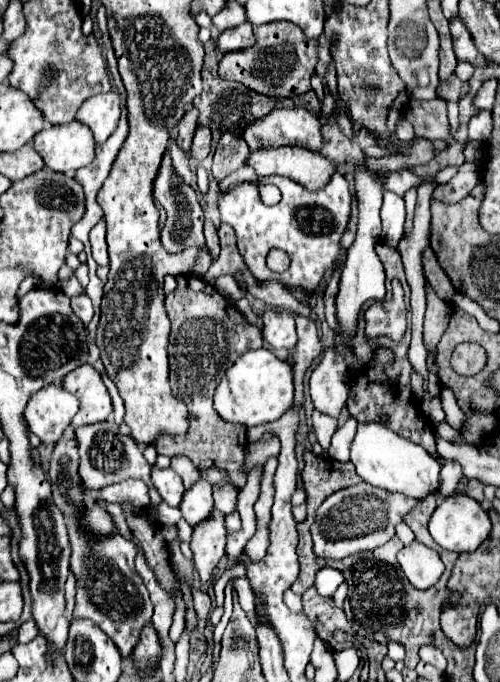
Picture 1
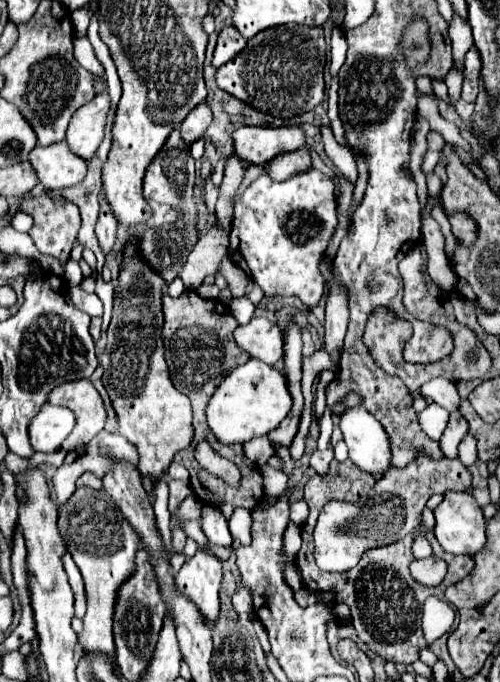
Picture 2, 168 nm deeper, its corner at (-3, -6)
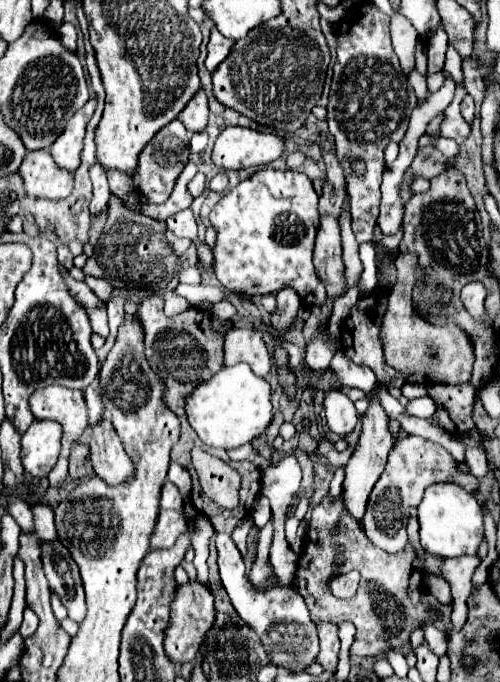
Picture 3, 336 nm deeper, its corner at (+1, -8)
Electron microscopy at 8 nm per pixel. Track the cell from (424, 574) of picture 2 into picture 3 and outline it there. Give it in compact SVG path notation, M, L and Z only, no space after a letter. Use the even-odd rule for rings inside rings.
M429 576L429 582L431 582L431 596L435 596L441 604L451 604L453 598L451 598L451 588L449 584L443 580L443 578L435 578L435 576Z

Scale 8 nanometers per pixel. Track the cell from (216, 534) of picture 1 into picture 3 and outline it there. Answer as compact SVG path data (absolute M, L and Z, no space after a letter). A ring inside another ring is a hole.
M187 582L177 588L177 598L173 600L173 606L171 606L171 626L167 628L167 634L165 634L165 652L177 666L181 666L185 660L195 658L199 644L205 640L207 632L213 626L213 620L215 620L213 594L203 584Z

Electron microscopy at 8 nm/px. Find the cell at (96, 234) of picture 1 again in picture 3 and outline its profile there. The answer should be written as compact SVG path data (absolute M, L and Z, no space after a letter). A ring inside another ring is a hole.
M93 164L89 168L89 174L91 174L91 182L93 182L93 198L91 198L91 214L99 214L103 208L107 208L107 202L111 198L111 192L109 192L109 184L107 184L107 176L105 176L105 170L101 168L101 164Z

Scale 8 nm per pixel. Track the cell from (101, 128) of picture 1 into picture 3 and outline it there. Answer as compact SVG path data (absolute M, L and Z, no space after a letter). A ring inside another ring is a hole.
M91 98L89 104L85 104L85 108L81 108L81 112L73 116L73 120L69 120L69 128L65 128L65 132L53 142L51 156L55 164L59 164L59 168L75 172L75 168L81 164L79 156L81 156L83 138L85 138L85 126L93 116L95 106L97 106L97 100Z

